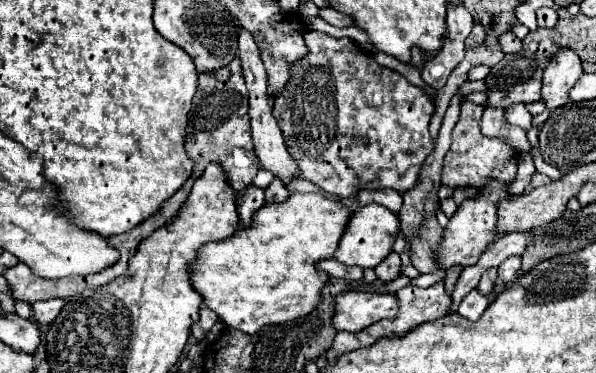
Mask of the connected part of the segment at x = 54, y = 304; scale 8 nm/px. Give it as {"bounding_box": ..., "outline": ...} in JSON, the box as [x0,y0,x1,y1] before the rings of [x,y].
{"bounding_box":[32,298,64,326],"outline":[[[58,298],[32,304],[32,310],[34,310],[34,318],[36,318],[36,322],[42,324],[42,326],[44,326],[44,324],[50,324],[50,322],[58,316],[58,312],[60,312],[62,306],[64,306],[64,300],[58,300]]]}

